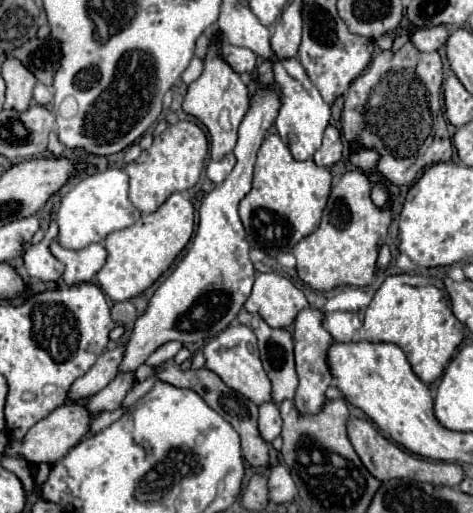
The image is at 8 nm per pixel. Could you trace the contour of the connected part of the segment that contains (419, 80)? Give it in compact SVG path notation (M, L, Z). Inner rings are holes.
M406 43L398 53L380 51L348 89L342 131L348 143L356 139L380 153L378 171L394 185L412 185L418 173L438 161L450 161L452 141L440 103L442 59Z

